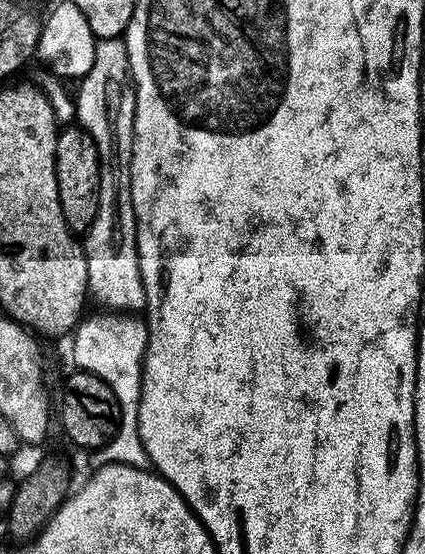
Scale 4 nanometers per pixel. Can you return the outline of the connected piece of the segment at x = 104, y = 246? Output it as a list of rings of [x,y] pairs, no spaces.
[[[126,39],[101,40],[96,46],[96,58],[89,74],[81,80],[79,88],[78,127],[91,136],[101,162],[101,210],[97,222],[85,236],[85,251],[89,262],[90,299],[100,304],[100,309],[112,313],[139,314],[146,309],[147,295],[141,278],[139,261],[139,231],[131,197],[131,159],[135,145],[135,85],[131,79],[131,63]]]

